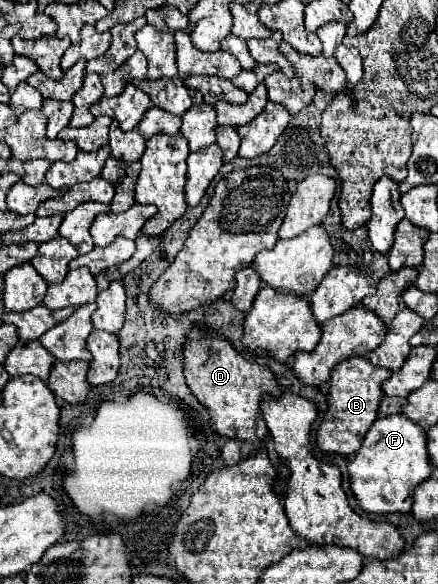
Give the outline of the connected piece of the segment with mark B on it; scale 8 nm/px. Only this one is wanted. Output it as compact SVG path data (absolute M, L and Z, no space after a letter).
M349 357L341 361L333 373L331 373L331 389L329 389L329 411L317 429L317 445L325 453L341 453L341 455L353 455L359 451L361 441L367 433L367 429L377 419L377 409L383 399L381 383L391 377L391 371L383 367L375 367L365 357Z

